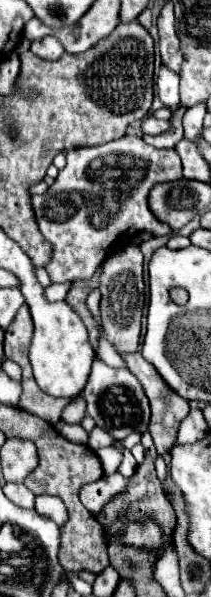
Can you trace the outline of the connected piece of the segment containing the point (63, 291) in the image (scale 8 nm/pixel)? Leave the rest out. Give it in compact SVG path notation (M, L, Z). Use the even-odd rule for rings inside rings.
M53 283L51 287L45 289L45 297L49 301L63 301L67 297L69 289L71 289L71 283Z

